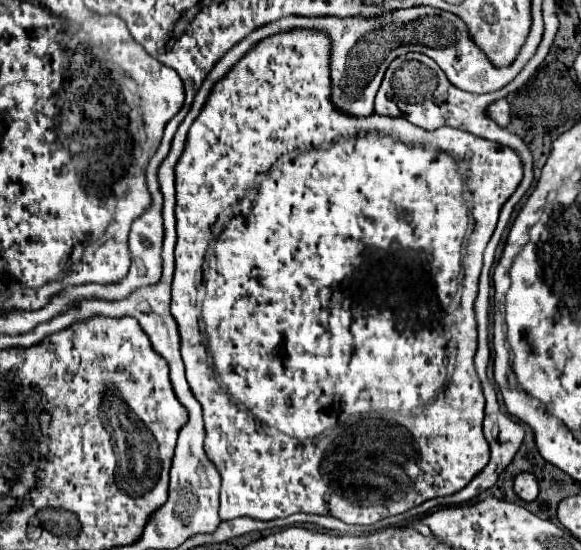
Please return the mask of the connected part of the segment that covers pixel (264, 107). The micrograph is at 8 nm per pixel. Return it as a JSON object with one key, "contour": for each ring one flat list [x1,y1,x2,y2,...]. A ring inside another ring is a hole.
{"contour":[[290,29,290,31,282,31,282,33,276,33,276,35,272,35,272,37,268,37,268,39,262,39,262,41,258,41,258,45,256,45,256,49,250,49,250,53,246,53,246,57,242,57,242,61,238,61,238,65,234,65,234,69,230,69,230,73,226,73,226,75,224,75,224,77,222,77,222,79,220,79,220,81,218,81,218,83,216,83,216,87,214,87,214,89,212,89,212,93,210,93,210,95,208,95,208,99,206,99,206,103,204,103,204,107,202,107,202,111,200,111,200,115,198,115,198,117,196,117,196,121,194,121,194,123,192,123,192,127,190,127,190,131,188,131,188,139,186,139,186,147,184,147,184,153,182,153,182,157,180,157,180,159,178,159,178,163,176,163,176,167,174,167,174,175,176,175,176,209,174,209,174,213,176,213,176,233,178,233,178,241,176,241,176,249,174,249,174,281,172,281,172,303,170,303,170,309,184,309,184,299,182,299,182,297,196,297,196,289,198,289,198,287,200,287,200,283,202,283,202,281,206,281,206,295,204,295,204,299,202,299,202,305,200,305,200,321,202,321,202,333,204,333,204,337,206,337,206,351,208,351,208,353,210,353,210,359,212,359,212,365,214,365,214,373,216,373,216,375,218,375,218,377,186,377,186,379,188,379,188,383,190,383,190,389,192,389,192,393,194,393,194,397,196,397,196,399,198,399,198,403,200,403,200,405,202,405,202,409,204,409,204,423,206,423,206,439,204,439,204,449,206,449,206,457,210,457,210,461,212,461,212,463,214,463,214,465,216,465,216,469,218,469,218,473,220,473,220,477,222,477,222,489,220,489,220,513,218,513,218,515,220,515,220,521,232,521,232,519,236,519,236,517,250,517,250,519,256,519,256,521,272,521,272,519,278,519,278,517,288,517,288,515,294,515,294,513,316,513,316,515,330,515,330,517,334,517,334,519,340,519,340,521,344,521,344,523,348,523,348,525,370,525,370,523,376,523,376,521,380,521,380,519,384,519,384,517,390,517,390,515,400,515,400,513,404,513,404,511,408,511,408,509,412,509,412,507,418,507,418,505,422,505,422,503,424,503,424,501,428,501,428,499,436,499,436,497,444,497,444,495,452,495,452,493,458,493,458,491,462,491,462,489,464,489,464,487,466,487,466,485,468,485,468,483,470,483,470,481,472,481,472,479,474,479,474,477,476,477,476,475,478,475,478,473,480,473,480,471,482,471,482,469,484,469,484,467,486,467,486,465,488,465,488,457,490,457,490,449,488,449,488,447,486,447,486,445,488,445,488,441,486,441,486,439,484,439,484,435,482,435,482,419,484,419,484,393,482,393,482,387,480,387,480,377,478,377,478,373,476,373,476,369,474,369,474,353,476,353,476,345,478,345,478,329,476,329,476,323,470,323,470,321,476,321,476,315,474,315,474,301,476,301,476,295,478,295,478,277,480,277,480,269,482,269,482,253,484,253,484,247,486,247,486,245,488,245,488,241,490,241,490,237,492,237,492,233,494,233,494,229,496,229,496,223,498,223,498,213,500,213,500,209,502,209,502,205,504,205,504,203,506,203,506,201,508,201,508,199,510,199,510,195,512,195,512,193,514,193,514,189,516,189,516,187,518,187,518,185,520,185,520,181,522,181,522,161,520,161,520,155,518,155,518,151,516,151,516,149,510,149,510,147,506,147,506,145,498,145,498,143,494,143,494,141,488,141,488,139,480,139,480,137,476,137,476,135,470,135,470,133,466,133,466,131,458,131,458,129,450,129,450,127,442,127,442,129,434,129,434,131,424,131,424,129,418,129,418,127,414,127,414,125,410,125,410,123,408,123,408,121,406,121,406,119,404,119,404,117,386,117,386,115,378,115,378,113,372,113,372,115,370,115,370,117,346,117,346,115,344,115,344,113,338,113,338,111,336,111,336,109,334,109,334,105,332,105,332,103,330,103,330,101,328,101,328,99,330,99,330,85,332,85,332,79,330,79,330,53,332,53,332,41,330,41,330,37,328,37,328,33,324,33,324,31,318,31,318,29,316,29,316,31,310,31,310,29],[360,130,364,130,364,131,365,131,365,132,367,132,367,133,364,133,364,135,356,135,356,133,357,133,357,132,359,132,359,131,360,131],[412,145,430,145,430,147,438,147,438,149,442,149,442,151,448,151,448,153,438,153,438,149,418,149,418,147,412,147],[450,153,452,153,452,155,454,155,454,157,466,157,466,159,468,159,468,157,470,157,470,181,468,181,468,189,470,189,470,193,472,193,472,209,474,209,474,219,476,219,476,227,474,227,474,231,472,231,472,235,470,235,470,239,468,239,468,243,466,243,466,251,464,251,464,279,462,279,462,305,460,305,460,315,458,315,458,319,456,319,456,335,460,335,460,339,458,339,458,355,456,355,456,369,454,369,454,375,452,375,452,377,450,377,450,379,448,379,448,369,446,369,446,365,448,365,448,351,446,351,446,347,448,347,448,341,450,341,450,319,448,319,448,313,446,313,446,309,448,309,448,305,450,305,450,301,452,301,452,297,454,297,454,295,456,295,456,277,458,277,458,275,460,275,460,269,462,269,462,255,460,255,460,251,462,251,462,241,464,241,464,235,466,235,466,231,468,231,468,225,470,225,470,219,468,219,468,205,466,205,466,199,464,199,464,197,462,197,462,193,464,193,464,185,466,185,466,179,464,179,464,175,462,175,462,171,460,171,460,169,458,169,458,161,456,161,456,159,454,159,454,157,450,157],[222,209,228,209,228,211,230,211,230,213,228,213,228,217,226,217,226,219,224,219,224,225,222,225,222,231,220,231,220,237,218,237,218,239,216,239,216,241,214,241,214,245,212,245,212,255,210,255,210,259,208,259,208,271,206,271,206,273,204,273,204,271,202,271,202,259,204,259,204,257,206,257,206,251,208,251,208,243,210,243,210,239,212,239,212,235,210,235,210,225,212,225,212,223,214,223,214,221,216,221,216,217,218,217,218,213,220,213,220,211,222,211],[420,407,422,407,422,413,420,413,420,417,416,417,416,419,414,419,414,435,410,435,410,443,408,443,408,439,396,439,396,431,390,431,390,433,362,433,362,443,360,443,360,449,358,449,358,453,356,453,356,459,358,459,358,461,364,461,364,463,366,463,366,467,334,467,334,463,332,463,332,467,330,467,330,473,324,473,324,465,322,465,322,459,324,459,324,453,326,453,326,449,328,449,328,451,330,451,330,447,326,447,326,445,328,445,328,441,322,441,322,439,318,439,318,437,320,437,320,435,322,435,322,433,324,433,324,431,326,431,326,429,332,429,332,427,336,427,336,425,338,425,338,423,344,423,344,421,346,421,346,419,348,419,348,417,350,417,350,415,358,415,358,413,368,413,368,411,394,411,394,413,398,413,398,411,400,411,400,413,410,413,410,409,420,409]]}

